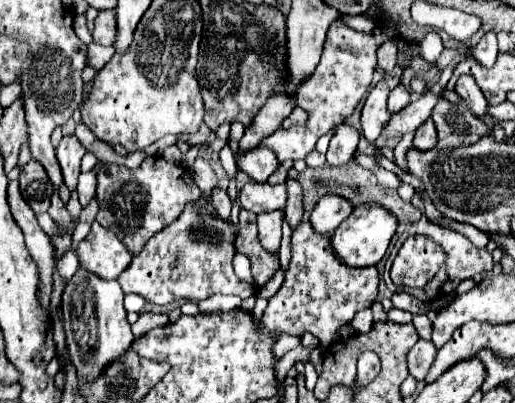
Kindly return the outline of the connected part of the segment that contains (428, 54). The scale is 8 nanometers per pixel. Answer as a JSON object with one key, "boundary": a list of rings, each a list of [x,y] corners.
{"boundary":[[[428,32],[422,42],[420,42],[420,54],[424,60],[428,62],[434,62],[438,60],[438,56],[442,54],[444,50],[444,44],[442,44],[442,38],[436,34],[436,32]]]}

